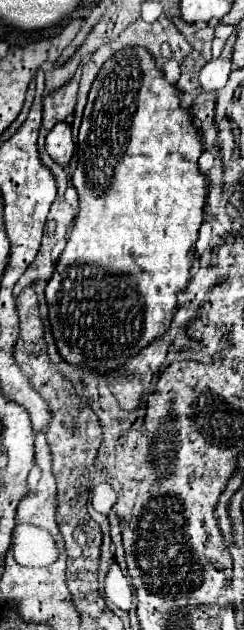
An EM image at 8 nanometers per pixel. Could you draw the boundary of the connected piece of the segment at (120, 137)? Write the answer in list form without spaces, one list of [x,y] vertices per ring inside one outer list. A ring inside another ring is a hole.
[[[126,46],[118,50],[114,56],[110,56],[102,68],[98,70],[96,80],[92,82],[90,94],[88,94],[88,104],[84,108],[84,118],[78,134],[78,164],[76,172],[72,176],[72,184],[78,190],[80,196],[80,212],[76,216],[72,234],[66,242],[64,252],[60,254],[54,274],[46,284],[46,302],[48,302],[48,316],[50,316],[50,326],[56,338],[56,346],[60,356],[68,364],[80,364],[88,366],[92,370],[98,370],[102,374],[114,372],[120,364],[128,362],[132,356],[136,356],[146,344],[156,340],[158,336],[164,336],[168,330],[174,310],[178,306],[176,294],[178,290],[186,288],[190,280],[190,266],[194,258],[194,244],[198,240],[198,228],[204,222],[204,202],[206,202],[206,178],[198,170],[198,158],[204,152],[202,148],[202,138],[198,134],[198,128],[194,126],[192,114],[180,106],[180,92],[174,84],[170,84],[152,58],[152,54],[142,48],[142,46]]]

